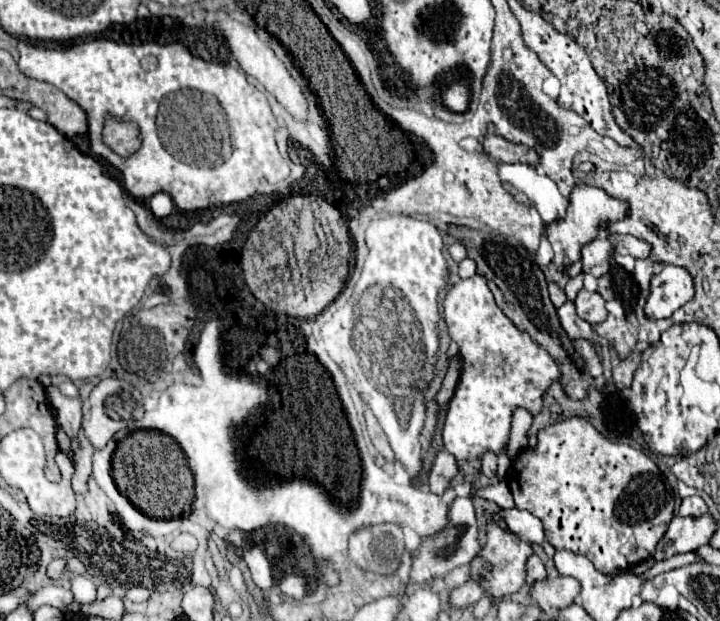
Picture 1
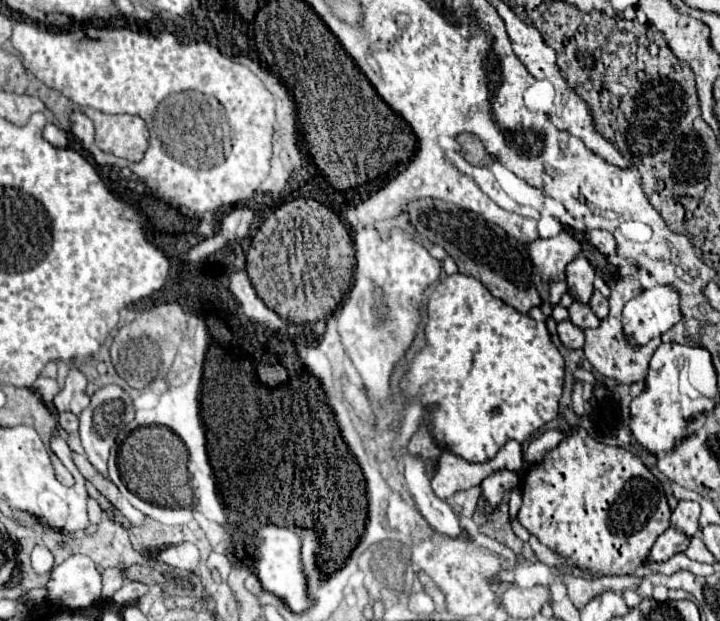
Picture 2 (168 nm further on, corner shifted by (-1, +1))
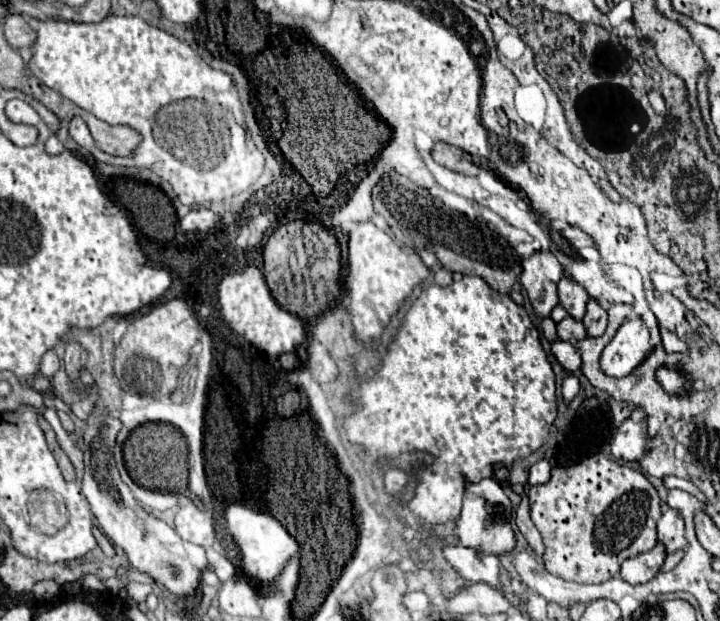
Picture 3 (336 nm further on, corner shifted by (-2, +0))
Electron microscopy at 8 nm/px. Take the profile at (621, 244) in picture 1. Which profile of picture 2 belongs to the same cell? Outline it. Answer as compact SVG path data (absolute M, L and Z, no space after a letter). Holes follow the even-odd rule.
M585 230L585 238L601 254L615 254L615 240L613 240L613 236L609 232L603 232L603 230Z

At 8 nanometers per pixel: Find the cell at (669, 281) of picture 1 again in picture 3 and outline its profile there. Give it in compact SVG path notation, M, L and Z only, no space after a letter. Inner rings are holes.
M638 315L626 321L604 349L600 357L602 371L612 377L624 377L634 371L650 351L650 329Z

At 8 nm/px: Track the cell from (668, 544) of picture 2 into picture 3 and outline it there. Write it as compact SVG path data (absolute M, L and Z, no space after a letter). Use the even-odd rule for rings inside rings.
M658 543L654 549L626 559L622 563L622 571L620 573L622 573L624 581L628 581L632 585L646 583L662 569L664 559L666 559L666 549L664 549L664 545Z

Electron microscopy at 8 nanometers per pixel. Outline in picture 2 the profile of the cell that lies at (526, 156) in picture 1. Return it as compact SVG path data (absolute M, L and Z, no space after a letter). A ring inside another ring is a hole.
M459 134L457 142L461 144L461 152L465 156L465 160L473 166L487 166L491 162L495 162L493 156L489 156L485 152L485 148L471 136L471 134Z

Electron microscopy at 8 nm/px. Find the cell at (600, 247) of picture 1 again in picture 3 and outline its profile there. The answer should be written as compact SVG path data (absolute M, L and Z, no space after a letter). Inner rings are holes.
M562 277L558 283L558 297L560 303L564 305L564 309L568 311L568 315L572 315L574 319L582 319L586 313L586 303L588 303L588 293L584 293L584 289L580 289L580 285L576 285L576 281L572 281L572 277Z

